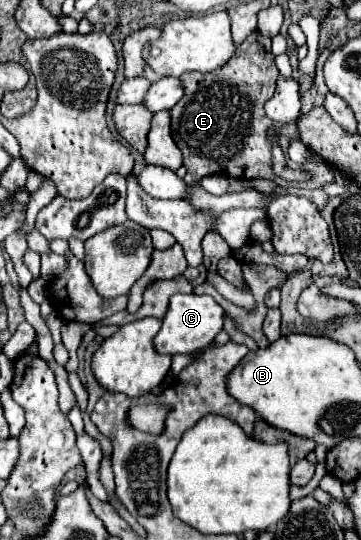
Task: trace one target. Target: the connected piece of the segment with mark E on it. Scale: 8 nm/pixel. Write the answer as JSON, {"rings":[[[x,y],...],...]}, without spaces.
{"rings":[[[254,31],[242,45],[238,45],[234,57],[224,65],[214,69],[212,73],[184,73],[180,77],[182,85],[184,85],[184,97],[170,109],[172,121],[172,139],[178,145],[178,149],[184,155],[184,167],[188,169],[184,181],[188,185],[198,183],[202,177],[212,175],[212,173],[222,173],[222,175],[230,175],[236,179],[256,179],[256,177],[264,177],[274,181],[278,187],[300,187],[300,189],[322,189],[326,183],[334,181],[334,173],[326,173],[326,165],[316,163],[316,165],[302,165],[304,171],[312,173],[312,179],[306,183],[294,183],[294,181],[286,181],[278,175],[274,175],[272,171],[272,153],[270,153],[270,141],[266,137],[268,127],[274,127],[276,123],[270,121],[264,113],[264,103],[274,95],[276,89],[276,77],[278,77],[278,69],[274,65],[274,55],[270,51],[270,41],[266,37],[262,37],[258,31]]]}

